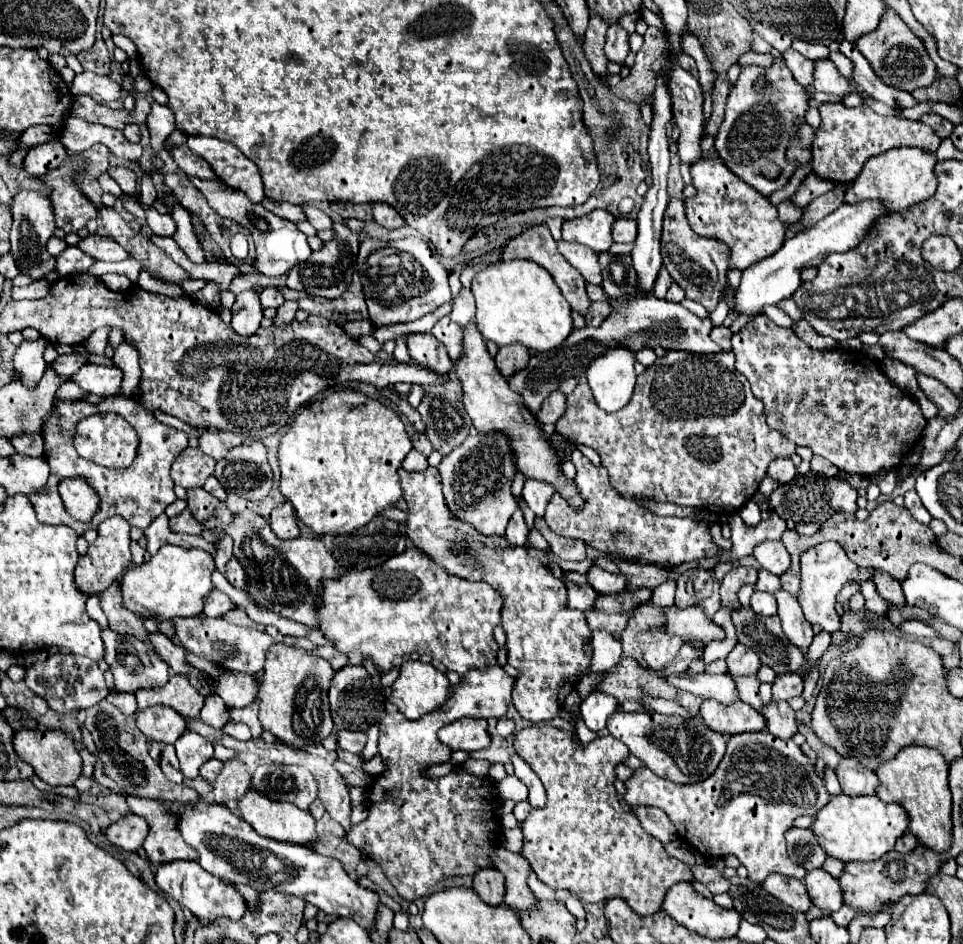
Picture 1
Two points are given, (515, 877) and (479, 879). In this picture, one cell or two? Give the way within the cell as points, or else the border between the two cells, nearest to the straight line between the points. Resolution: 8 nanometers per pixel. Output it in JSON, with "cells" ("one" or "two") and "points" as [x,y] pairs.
{"cells":"two","points":[[495,867],[504,875],[505,878],[506,895],[503,901],[503,905]]}

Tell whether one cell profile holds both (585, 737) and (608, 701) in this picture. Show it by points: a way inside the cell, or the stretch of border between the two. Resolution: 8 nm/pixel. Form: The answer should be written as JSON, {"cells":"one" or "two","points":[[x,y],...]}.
{"cells":"two","points":[[579,712],[582,716],[584,724],[586,724],[586,726],[588,726],[588,728],[592,730],[592,732],[597,733]]}

